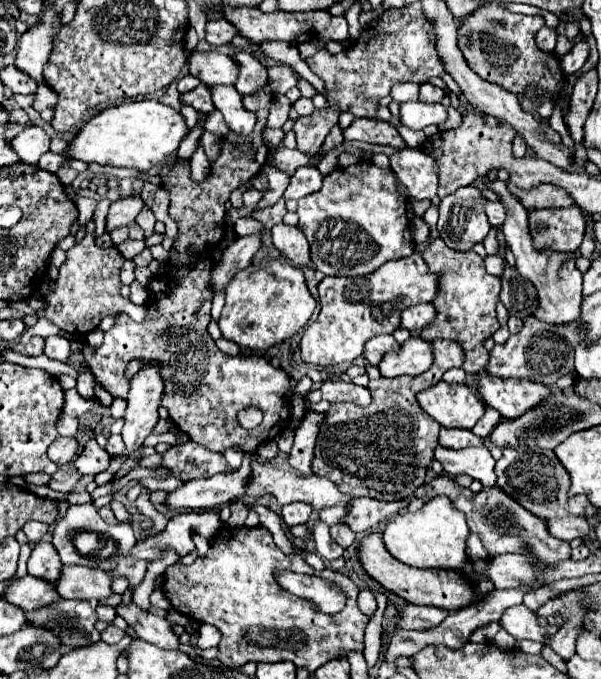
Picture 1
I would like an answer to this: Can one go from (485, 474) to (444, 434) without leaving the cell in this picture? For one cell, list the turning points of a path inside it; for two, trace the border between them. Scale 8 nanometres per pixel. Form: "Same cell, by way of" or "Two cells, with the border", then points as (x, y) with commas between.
Two cells, with the border (438, 444), (447, 446), (449, 447), (449, 449), (465, 449), (465, 447), (484, 446)

